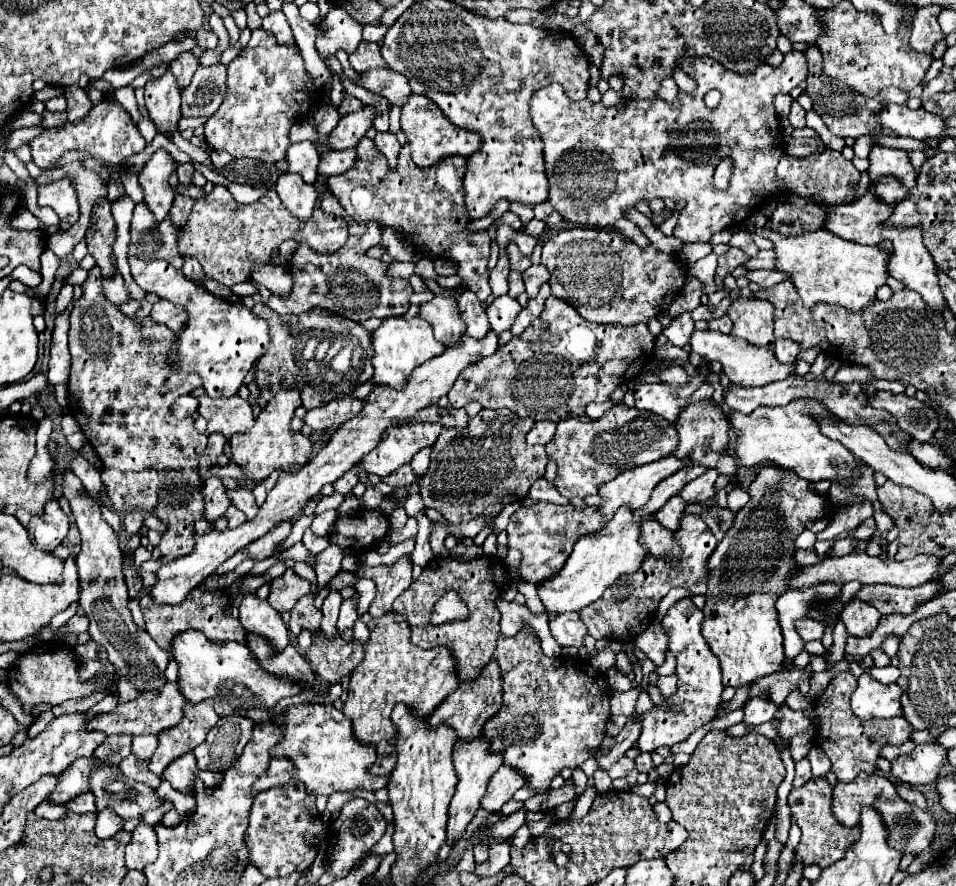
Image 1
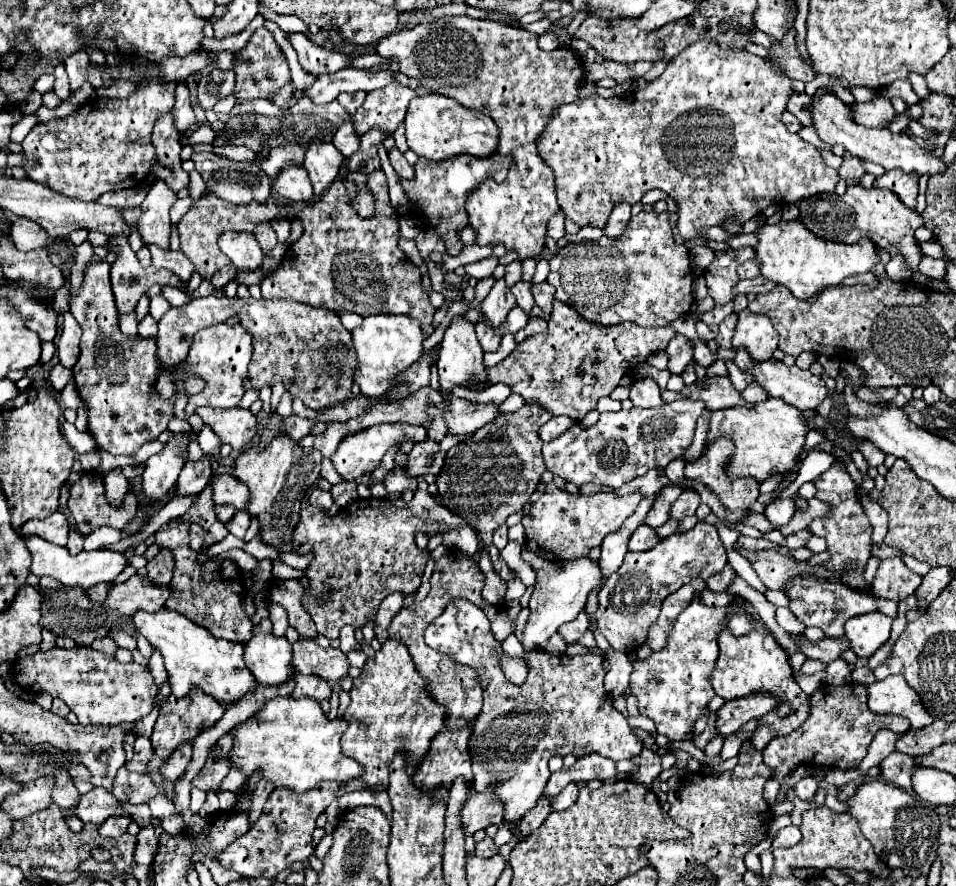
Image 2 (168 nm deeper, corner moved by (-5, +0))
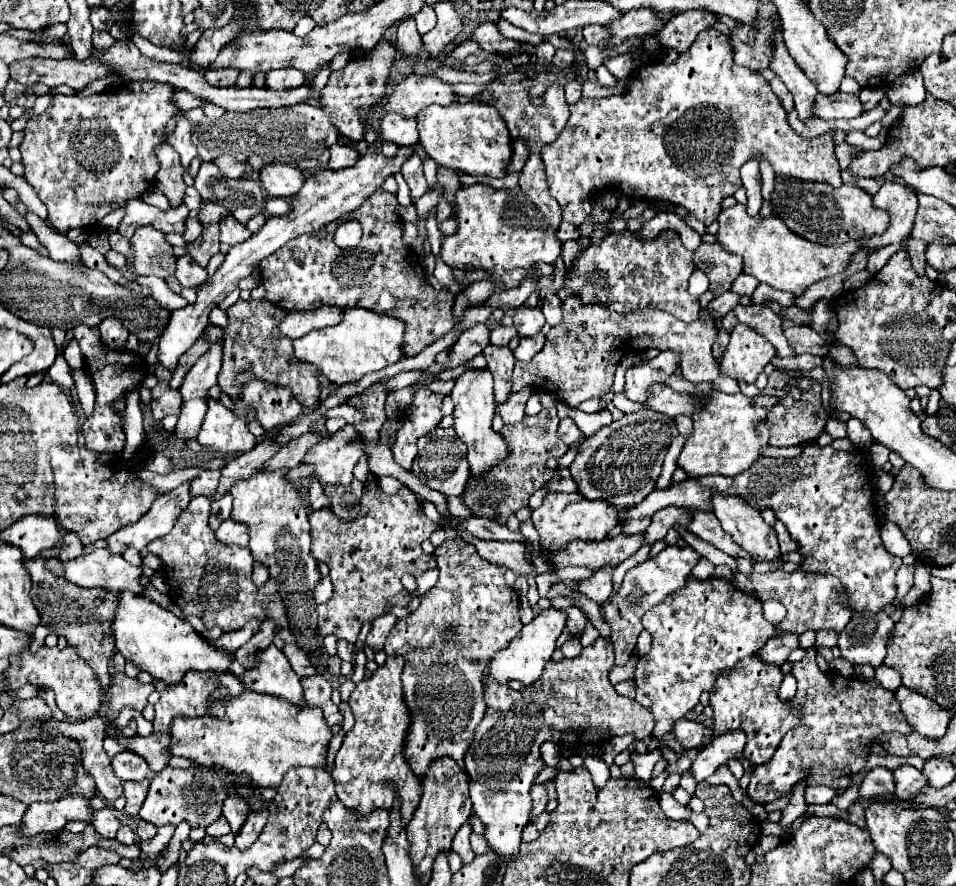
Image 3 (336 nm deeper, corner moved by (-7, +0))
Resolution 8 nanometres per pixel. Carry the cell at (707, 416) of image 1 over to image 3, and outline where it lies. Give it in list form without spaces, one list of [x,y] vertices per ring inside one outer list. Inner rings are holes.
[[[714,495],[714,515],[720,519],[724,531],[738,543],[754,561],[780,561],[782,553],[778,549],[778,537],[776,531],[762,521],[762,515],[750,507],[744,499],[738,497],[724,497],[724,495]]]

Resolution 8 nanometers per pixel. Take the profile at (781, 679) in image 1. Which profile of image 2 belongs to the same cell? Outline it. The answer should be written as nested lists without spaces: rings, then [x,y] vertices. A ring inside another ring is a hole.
[[[756,691],[746,697],[726,701],[726,705],[720,707],[720,711],[718,711],[716,729],[724,737],[732,735],[748,719],[754,719],[754,717],[760,719],[760,715],[766,715],[768,711],[776,709],[776,703],[778,703],[778,699],[768,691]]]

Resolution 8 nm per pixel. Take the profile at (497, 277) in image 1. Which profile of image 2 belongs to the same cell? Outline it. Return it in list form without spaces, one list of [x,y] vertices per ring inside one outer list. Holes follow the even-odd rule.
[[[498,279],[498,281],[494,283],[492,291],[488,293],[488,297],[486,297],[476,309],[468,311],[466,315],[468,315],[468,319],[472,319],[472,323],[474,323],[474,321],[476,321],[476,315],[482,313],[494,327],[498,327],[498,325],[506,319],[508,311],[510,311],[514,305],[516,305],[516,299],[514,299],[510,287],[506,285],[504,279]]]

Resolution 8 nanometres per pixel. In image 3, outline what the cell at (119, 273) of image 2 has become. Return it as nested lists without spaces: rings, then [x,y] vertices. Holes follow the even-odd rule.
[[[104,319],[104,321],[100,323],[100,337],[102,337],[102,341],[104,341],[110,349],[120,351],[120,349],[124,349],[124,345],[126,345],[128,331],[126,331],[126,327],[124,327],[118,319]]]

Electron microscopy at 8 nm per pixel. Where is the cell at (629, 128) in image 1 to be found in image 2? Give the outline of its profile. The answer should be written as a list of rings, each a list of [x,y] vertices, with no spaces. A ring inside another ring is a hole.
[[[692,43],[692,47],[688,47],[680,55],[676,55],[676,59],[672,59],[668,63],[666,71],[658,79],[650,81],[646,85],[646,89],[642,89],[642,91],[636,91],[636,93],[630,93],[624,97],[610,97],[610,99],[586,97],[586,99],[578,99],[576,103],[570,103],[570,105],[560,105],[556,109],[556,115],[552,115],[552,119],[548,121],[544,131],[538,135],[536,145],[538,145],[538,153],[544,159],[544,163],[548,163],[548,167],[552,167],[552,171],[554,171],[558,205],[566,213],[566,217],[570,221],[574,221],[576,225],[604,227],[616,203],[620,203],[620,201],[638,203],[646,191],[662,189],[679,206],[677,227],[680,235],[684,239],[698,239],[700,229],[724,225],[728,219],[736,219],[736,223],[742,225],[748,219],[760,215],[768,205],[788,205],[788,203],[808,199],[818,193],[832,193],[836,189],[836,183],[838,183],[836,169],[828,167],[822,161],[818,149],[812,147],[810,143],[802,141],[800,135],[790,133],[780,119],[780,115],[786,111],[790,93],[792,93],[792,79],[782,69],[776,69],[766,57],[756,57],[748,51],[720,51],[720,47],[716,47],[716,43]]]

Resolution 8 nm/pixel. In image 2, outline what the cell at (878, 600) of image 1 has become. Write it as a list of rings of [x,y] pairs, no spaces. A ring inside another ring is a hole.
[[[792,579],[792,587],[788,587],[788,597],[792,599],[790,611],[806,625],[806,627],[818,627],[828,637],[842,637],[844,635],[844,623],[852,615],[860,613],[872,613],[878,609],[880,597],[870,589],[852,589],[846,583],[832,583],[828,579]]]

